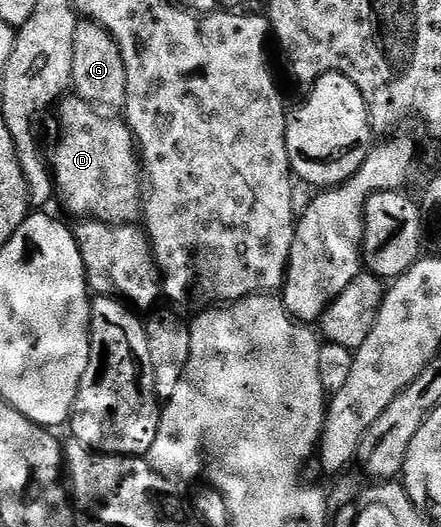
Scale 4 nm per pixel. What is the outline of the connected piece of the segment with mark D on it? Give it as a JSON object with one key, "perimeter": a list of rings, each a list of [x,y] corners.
{"perimeter":[[[69,96],[60,103],[61,139],[57,142],[53,154],[51,150],[51,165],[53,181],[59,202],[66,206],[81,220],[98,220],[100,222],[116,222],[118,224],[133,224],[143,214],[143,167],[139,157],[137,143],[129,130],[128,122],[117,118],[104,118],[100,109],[94,108],[82,98]]]}

